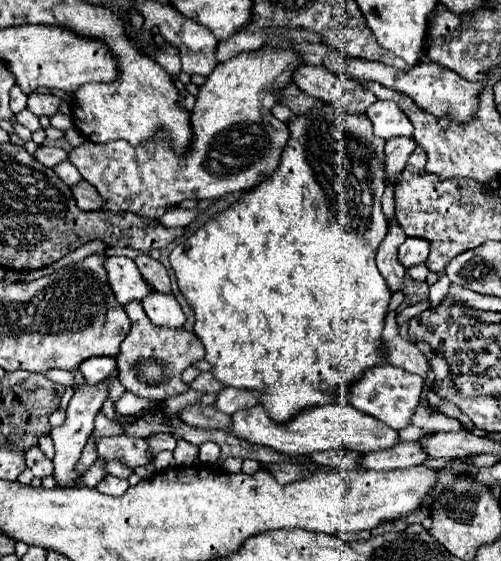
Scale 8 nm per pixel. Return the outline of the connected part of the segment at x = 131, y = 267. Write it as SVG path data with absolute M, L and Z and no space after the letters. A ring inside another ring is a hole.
M108 256L104 268L108 272L108 282L112 286L118 304L128 304L130 300L142 300L144 296L154 292L152 286L144 282L140 270L130 258Z

